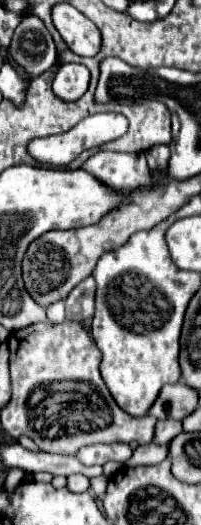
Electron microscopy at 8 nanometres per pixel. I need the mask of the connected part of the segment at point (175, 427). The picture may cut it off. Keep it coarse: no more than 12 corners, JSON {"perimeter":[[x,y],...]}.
{"perimeter":[[161,420],[155,442],[169,444],[181,432],[179,420]]}

